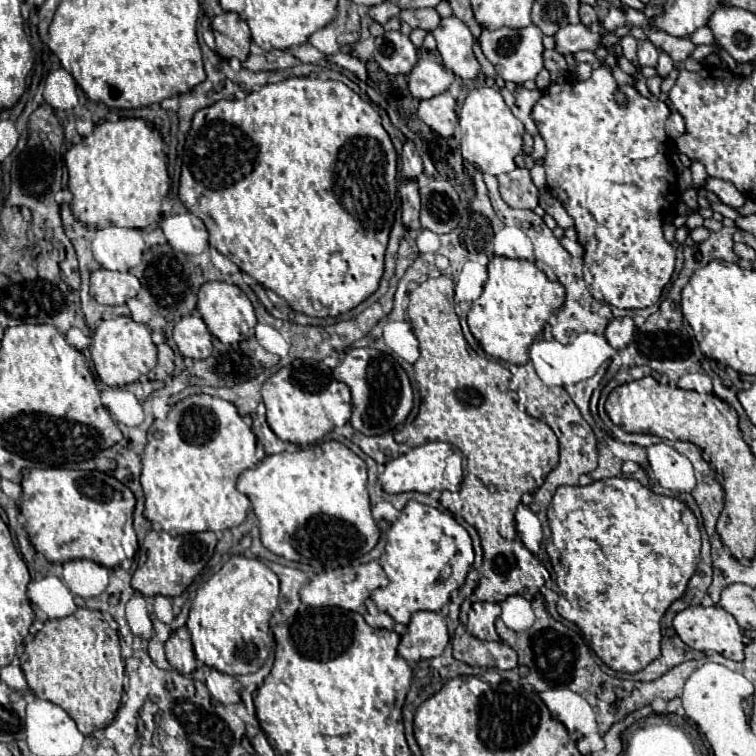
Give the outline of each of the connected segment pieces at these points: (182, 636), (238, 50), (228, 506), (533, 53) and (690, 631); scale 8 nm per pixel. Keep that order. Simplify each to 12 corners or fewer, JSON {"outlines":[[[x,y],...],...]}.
{"outlines":[[[178,628],[166,642],[166,656],[180,674],[198,664],[188,628]],[[236,12],[212,20],[216,52],[244,62],[250,28]],[[206,394],[148,430],[144,518],[240,526],[256,436]],[[482,30],[484,56],[506,82],[544,68],[542,32]],[[690,606],[674,618],[680,640],[742,662],[734,616]]]}

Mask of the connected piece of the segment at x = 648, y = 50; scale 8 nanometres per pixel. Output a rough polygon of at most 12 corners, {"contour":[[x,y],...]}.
{"contour":[[652,42],[638,44],[640,66],[656,68],[658,50]]}

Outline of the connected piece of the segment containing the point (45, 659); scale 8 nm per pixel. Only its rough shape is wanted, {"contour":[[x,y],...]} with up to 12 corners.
{"contour":[[102,612],[46,620],[20,666],[84,736],[112,722],[124,660]]}

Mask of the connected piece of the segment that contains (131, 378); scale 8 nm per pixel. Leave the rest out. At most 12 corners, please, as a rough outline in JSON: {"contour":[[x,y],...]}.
{"contour":[[102,320],[90,354],[108,386],[132,384],[156,366],[148,326]]}

